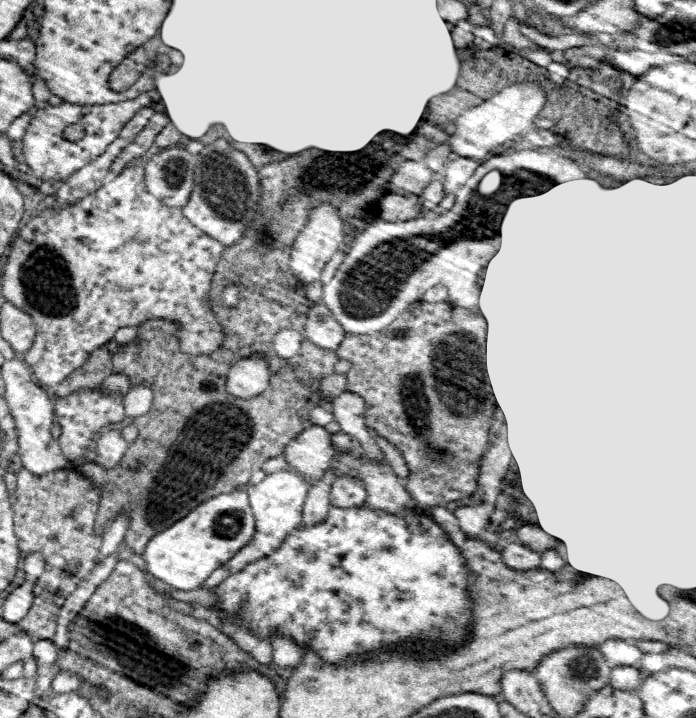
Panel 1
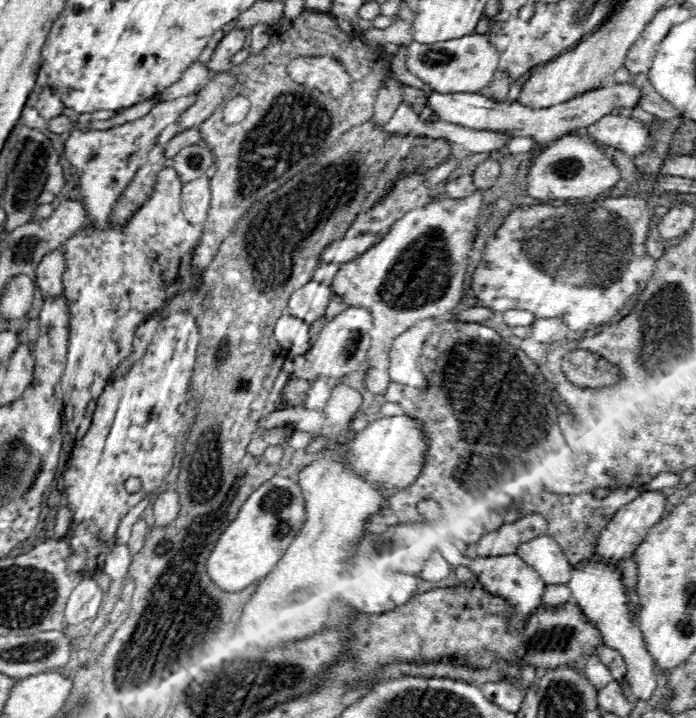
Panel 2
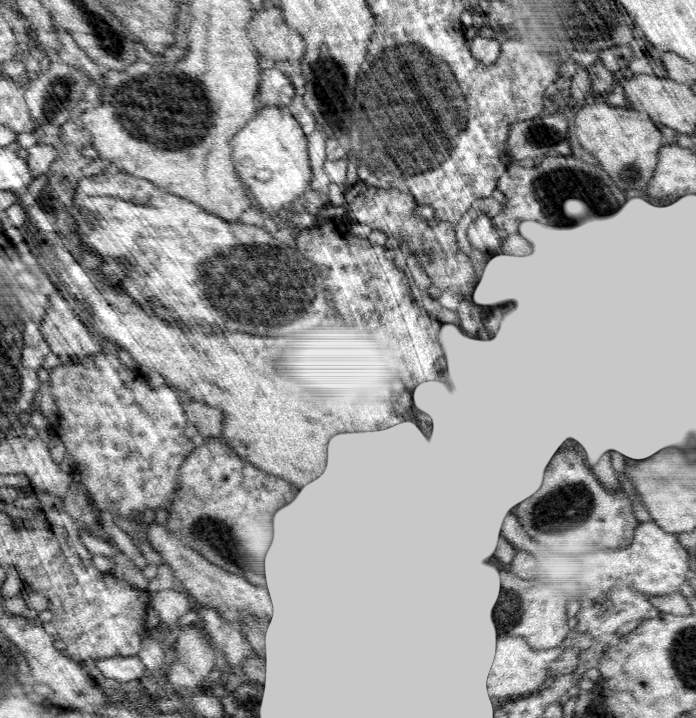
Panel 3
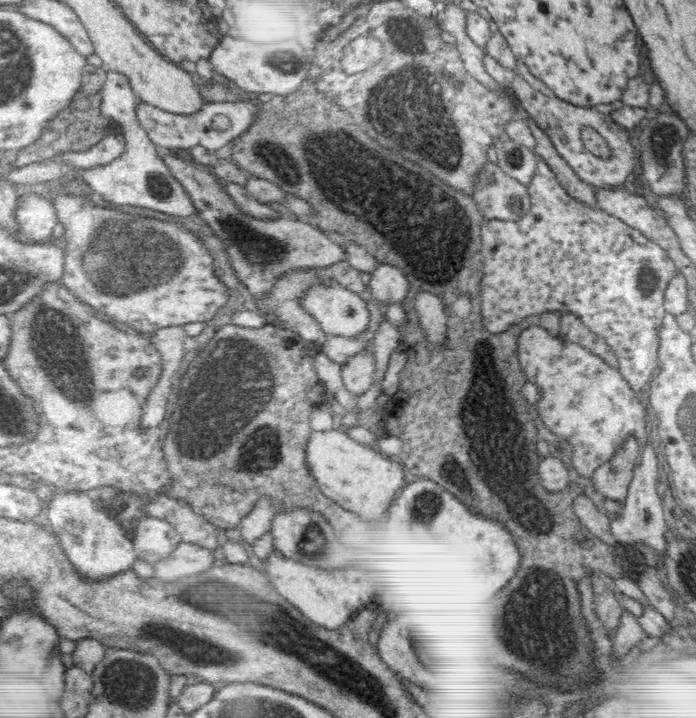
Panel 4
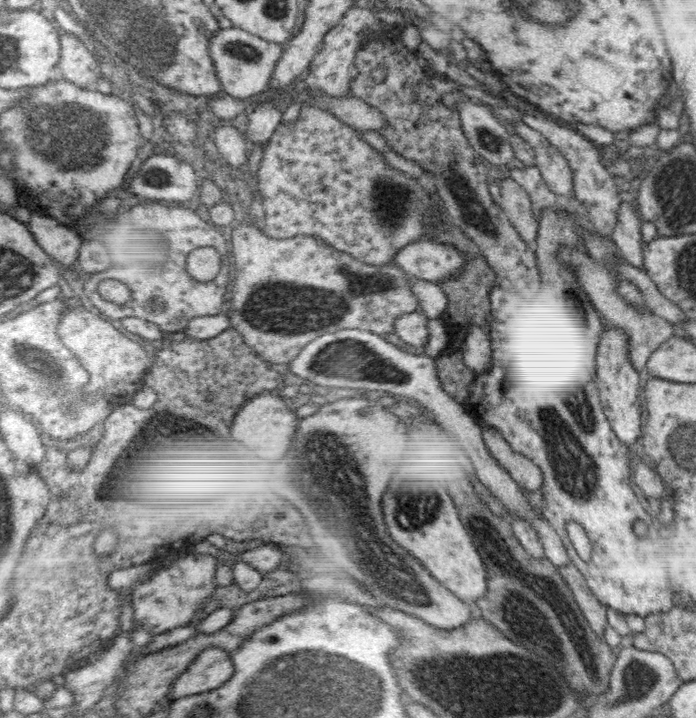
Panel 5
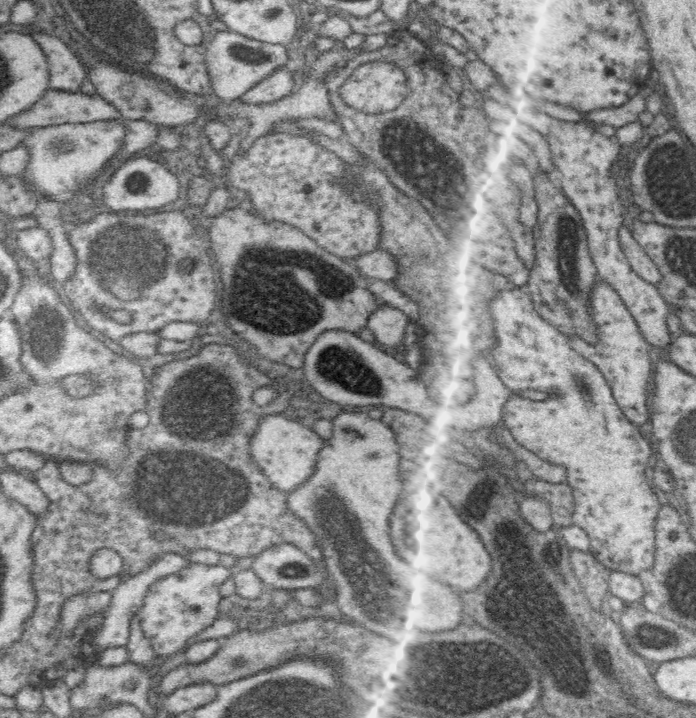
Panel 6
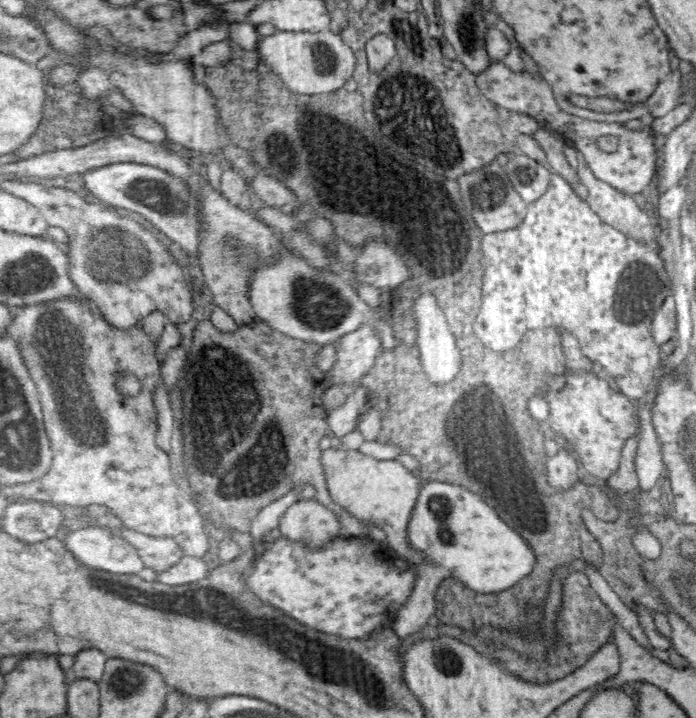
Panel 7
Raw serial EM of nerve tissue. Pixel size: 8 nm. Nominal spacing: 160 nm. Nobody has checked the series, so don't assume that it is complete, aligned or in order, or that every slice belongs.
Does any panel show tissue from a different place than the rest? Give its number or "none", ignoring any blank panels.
3

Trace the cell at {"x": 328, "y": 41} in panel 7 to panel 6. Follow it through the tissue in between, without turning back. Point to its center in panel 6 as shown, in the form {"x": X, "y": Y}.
{"x": 236, "y": 64}

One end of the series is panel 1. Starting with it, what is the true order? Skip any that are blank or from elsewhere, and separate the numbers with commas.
1, 7, 4, 2, 6, 5

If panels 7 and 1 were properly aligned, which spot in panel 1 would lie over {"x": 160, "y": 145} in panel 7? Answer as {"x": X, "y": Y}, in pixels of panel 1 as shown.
{"x": 529, "y": 143}

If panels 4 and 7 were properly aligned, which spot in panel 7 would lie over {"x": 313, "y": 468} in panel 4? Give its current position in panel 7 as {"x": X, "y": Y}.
{"x": 314, "y": 482}

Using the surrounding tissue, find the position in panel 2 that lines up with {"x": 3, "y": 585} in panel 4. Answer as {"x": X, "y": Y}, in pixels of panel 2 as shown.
{"x": 690, "y": 598}

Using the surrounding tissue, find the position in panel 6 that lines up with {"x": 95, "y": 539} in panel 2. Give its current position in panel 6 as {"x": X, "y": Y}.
{"x": 621, "y": 517}

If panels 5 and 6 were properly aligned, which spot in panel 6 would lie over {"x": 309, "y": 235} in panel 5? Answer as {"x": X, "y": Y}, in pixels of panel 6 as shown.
{"x": 291, "y": 235}

